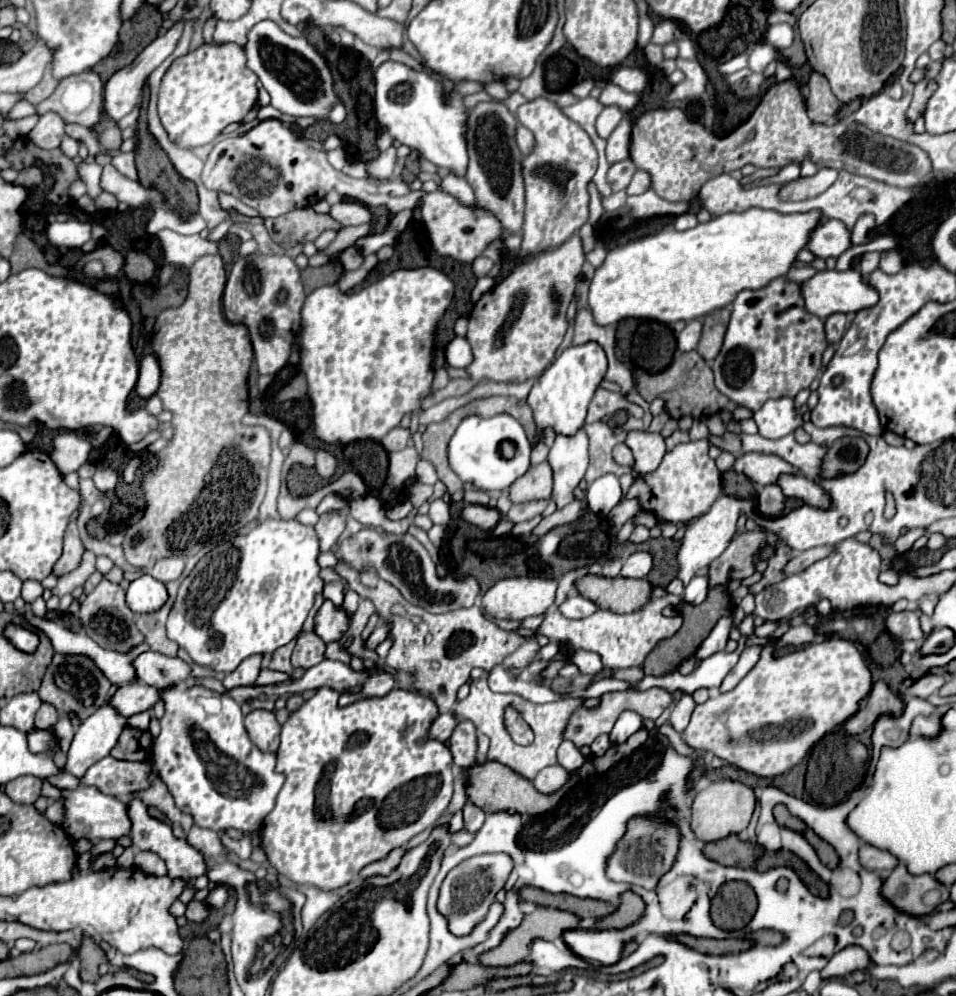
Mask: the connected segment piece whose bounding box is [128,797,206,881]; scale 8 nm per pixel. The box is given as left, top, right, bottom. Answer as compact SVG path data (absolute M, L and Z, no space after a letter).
M134 797L132 801L128 801L128 817L130 817L130 823L132 823L130 837L132 837L134 847L138 847L140 851L152 851L152 853L160 855L166 861L168 871L172 871L172 879L190 881L190 879L196 879L196 877L200 877L200 875L206 873L206 863L204 863L202 853L198 853L194 847L186 845L184 839L176 839L172 835L170 825L152 819L148 815L148 811L146 811L146 805L138 797Z

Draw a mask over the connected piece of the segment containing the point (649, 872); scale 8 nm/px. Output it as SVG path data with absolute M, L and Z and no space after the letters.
M642 817L642 821L634 821L634 825L630 825L626 837L618 843L618 849L614 851L614 857L610 857L610 865L606 873L612 881L654 889L658 877L662 877L662 873L666 873L666 869L670 869L670 865L674 863L678 841L680 841L680 833L674 825L656 823L648 817Z

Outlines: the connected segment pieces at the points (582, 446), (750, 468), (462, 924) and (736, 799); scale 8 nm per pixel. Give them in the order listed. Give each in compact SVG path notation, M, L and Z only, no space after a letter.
M584 429L574 435L556 435L554 445L550 447L548 463L554 471L554 495L558 509L568 505L574 499L574 489L588 467L588 435Z
M744 453L734 463L734 471L744 473L752 483L758 485L772 485L778 481L780 475L800 475L800 469L790 465L778 455L764 455L764 453Z
M504 853L496 855L476 855L466 861L462 861L458 867L454 867L448 877L442 883L440 899L438 899L438 911L446 917L450 917L450 931L454 935L466 935L472 931L472 927L484 919L490 903L494 901L494 895L498 889L506 885L506 879L512 871L514 863Z
M732 779L714 781L706 789L698 791L696 797L694 797L694 803L692 803L692 831L704 843L724 839L732 833L740 833L742 829L748 827L754 805L756 805L756 797L754 797L754 791L748 785L744 785L740 781L732 781Z

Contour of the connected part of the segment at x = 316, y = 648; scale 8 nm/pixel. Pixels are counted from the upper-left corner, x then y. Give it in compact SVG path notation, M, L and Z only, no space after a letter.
M302 633L296 639L296 649L292 653L292 665L310 669L324 659L326 643L316 633Z

